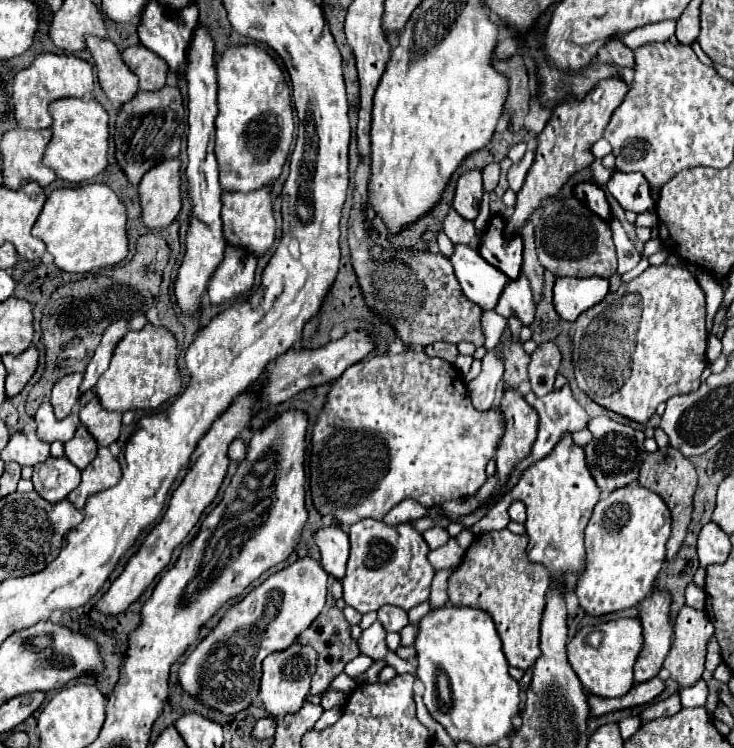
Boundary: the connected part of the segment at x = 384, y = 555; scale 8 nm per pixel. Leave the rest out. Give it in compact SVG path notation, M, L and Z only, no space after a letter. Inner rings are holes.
M364 519L364 521L354 523L350 527L350 559L348 559L348 569L346 569L346 577L342 581L346 605L364 615L364 613L380 609L386 603L410 611L412 607L428 601L430 583L432 583L432 577L434 577L434 569L432 569L432 565L426 559L428 551L430 549L426 545L426 541L412 527L412 523L400 523L400 525L394 525L394 527L390 527L390 525L382 523L382 521L374 521L374 519Z

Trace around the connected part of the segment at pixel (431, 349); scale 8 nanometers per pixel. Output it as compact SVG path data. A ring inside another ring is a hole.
M434 343L434 345L426 345L424 351L426 351L426 355L430 355L430 357L442 357L442 359L446 359L448 363L452 363L452 361L456 359L456 355L458 355L456 345L450 345L450 343Z

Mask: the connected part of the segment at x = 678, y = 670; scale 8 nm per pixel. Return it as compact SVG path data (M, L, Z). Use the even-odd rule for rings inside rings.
M684 605L674 619L674 627L676 637L664 659L664 667L680 687L690 687L704 671L706 643L714 635L714 625L708 621L706 611L696 611Z

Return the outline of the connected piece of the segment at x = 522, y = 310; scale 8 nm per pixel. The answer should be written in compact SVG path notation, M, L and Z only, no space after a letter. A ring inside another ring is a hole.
M520 275L516 281L510 281L506 285L494 311L502 315L504 319L518 317L522 325L530 325L534 321L536 305L534 305L534 297L532 297L528 279L524 275Z

